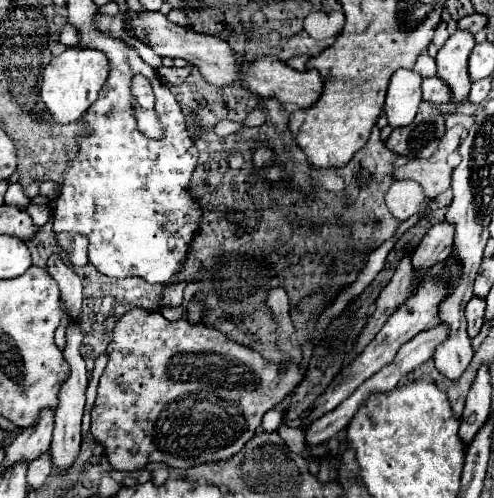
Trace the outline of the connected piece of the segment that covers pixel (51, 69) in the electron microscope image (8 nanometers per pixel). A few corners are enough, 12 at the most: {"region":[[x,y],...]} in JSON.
{"region":[[64,49],[42,73],[40,97],[58,125],[98,99],[102,51]]}

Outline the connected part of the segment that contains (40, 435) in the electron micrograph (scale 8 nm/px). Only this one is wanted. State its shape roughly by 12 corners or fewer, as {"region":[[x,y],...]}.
{"region":[[42,411],[38,425],[6,447],[2,467],[44,455],[52,441],[54,413]]}

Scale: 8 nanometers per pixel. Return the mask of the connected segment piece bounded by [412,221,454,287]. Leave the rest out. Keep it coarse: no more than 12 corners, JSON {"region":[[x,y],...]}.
{"region":[[434,225],[412,255],[422,283],[434,263],[450,255],[454,225]]}

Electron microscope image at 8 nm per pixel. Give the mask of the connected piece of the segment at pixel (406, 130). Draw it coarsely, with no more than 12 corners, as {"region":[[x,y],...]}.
{"region":[[422,101],[416,119],[394,129],[386,147],[408,159],[430,157],[446,125]]}

